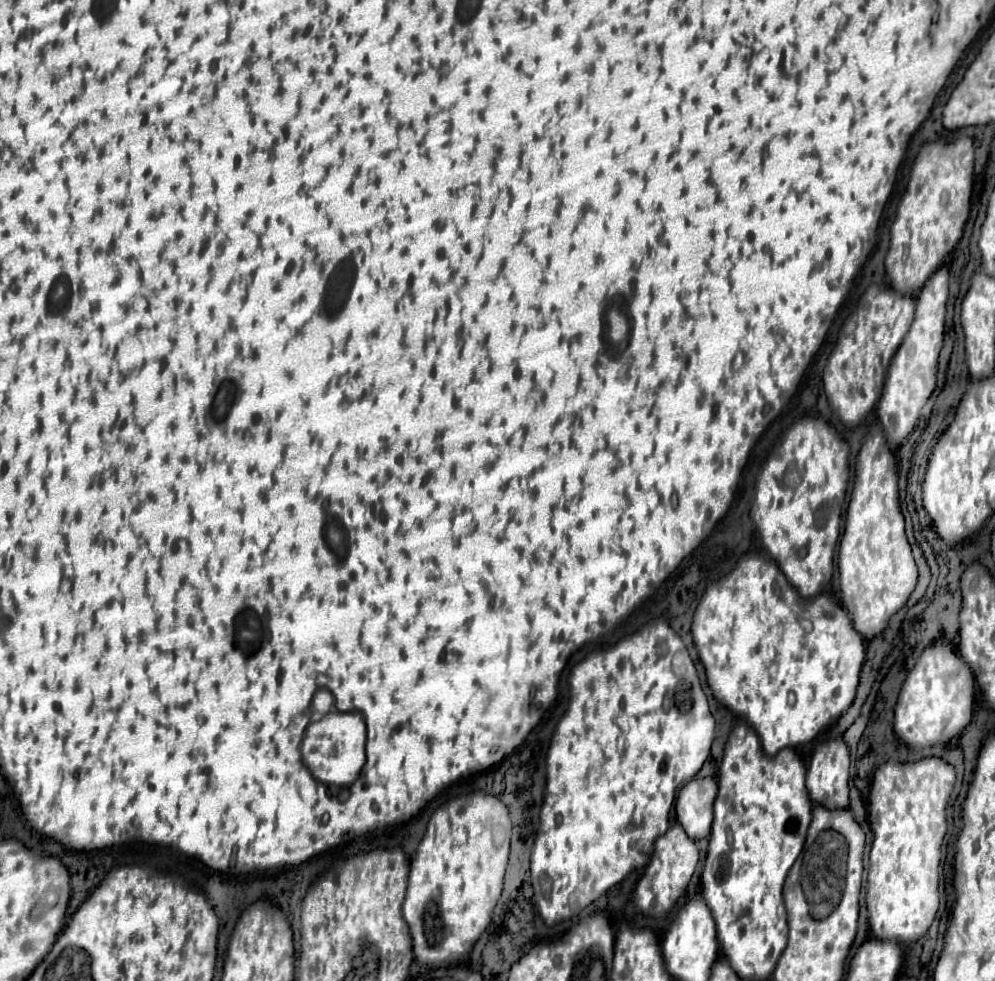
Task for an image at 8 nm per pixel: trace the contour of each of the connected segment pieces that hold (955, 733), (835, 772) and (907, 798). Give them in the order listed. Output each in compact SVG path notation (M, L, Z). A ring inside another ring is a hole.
M939 641L927 645L921 651L915 667L909 669L909 673L901 685L899 699L895 705L895 733L907 745L915 745L915 747L949 743L963 733L963 729L971 721L971 711L973 711L973 673L969 671L969 665L961 659L961 655L953 647L945 647Z
M843 737L821 741L807 769L807 791L811 799L829 809L849 805L849 747Z
M941 757L911 763L885 761L873 775L869 825L875 835L867 869L869 925L877 939L917 941L931 927L939 909L939 847L947 831L945 805L955 783L955 769Z

